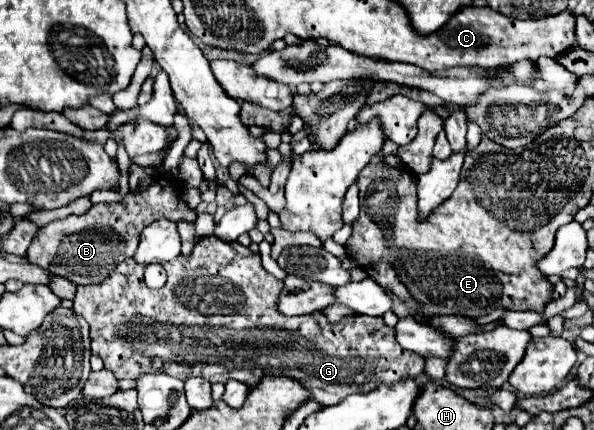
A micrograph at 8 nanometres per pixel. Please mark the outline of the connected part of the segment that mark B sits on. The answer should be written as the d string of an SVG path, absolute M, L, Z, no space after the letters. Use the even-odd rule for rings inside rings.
M151 184L143 192L129 192L121 202L107 202L91 206L81 216L67 216L53 220L39 230L35 240L29 246L29 262L41 268L49 268L53 274L71 280L73 284L99 284L105 280L105 272L121 264L125 258L131 258L137 250L141 230L155 222L157 218L167 218L175 222L195 222L197 212L187 206L185 200L179 200L177 184Z

